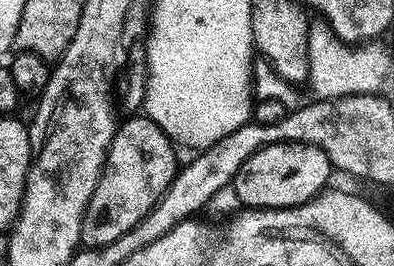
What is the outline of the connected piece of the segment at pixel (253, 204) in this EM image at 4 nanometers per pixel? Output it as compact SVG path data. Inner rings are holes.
M282 141L256 150L232 182L232 190L248 209L287 209L303 205L327 188L331 161L318 146L304 142Z

